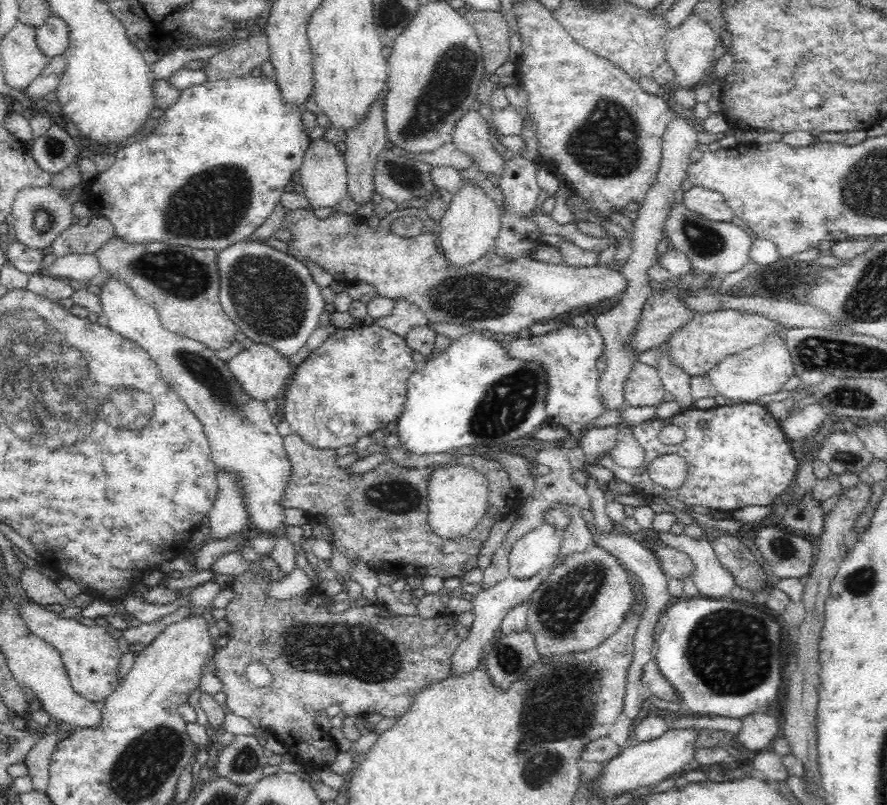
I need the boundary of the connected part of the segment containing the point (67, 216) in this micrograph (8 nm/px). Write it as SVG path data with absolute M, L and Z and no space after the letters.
M26 186L26 188L22 188L15 196L11 212L15 218L15 240L25 244L28 248L44 250L72 225L72 204L78 201L80 201L78 188L70 189L70 194L65 197L62 196L60 190L52 186L42 186L42 188L39 186L28 188Z

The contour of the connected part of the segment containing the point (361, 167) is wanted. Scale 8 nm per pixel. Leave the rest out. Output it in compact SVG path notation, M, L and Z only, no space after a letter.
M386 88L381 96L374 100L374 104L370 104L370 110L364 114L362 120L347 131L346 147L347 150L344 155L346 159L347 170L347 194L356 202L356 206L364 204L364 202L376 201L377 194L374 189L374 168L377 166L377 161L380 154L389 147L389 143L386 139L386 127L385 127L385 99L388 94L388 88Z

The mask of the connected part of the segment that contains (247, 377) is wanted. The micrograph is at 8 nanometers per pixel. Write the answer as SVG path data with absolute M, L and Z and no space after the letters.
M257 341L226 363L245 392L266 403L284 392L294 372L293 364L281 352Z

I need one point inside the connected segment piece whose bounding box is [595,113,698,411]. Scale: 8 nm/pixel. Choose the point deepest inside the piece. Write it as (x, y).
(616, 325)

